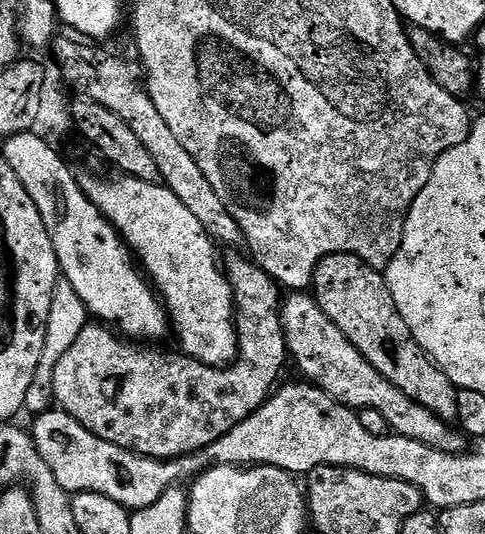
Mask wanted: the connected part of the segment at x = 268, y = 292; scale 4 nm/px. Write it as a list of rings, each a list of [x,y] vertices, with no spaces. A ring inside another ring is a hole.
[[[230,255],[224,261],[224,272],[234,292],[238,326],[237,361],[219,367],[206,365],[178,351],[157,353],[154,347],[139,347],[123,339],[105,324],[87,323],[84,331],[80,331],[80,339],[76,339],[76,343],[64,351],[64,359],[56,363],[54,399],[61,412],[72,415],[72,419],[79,421],[88,431],[116,447],[124,447],[141,457],[155,457],[161,461],[199,453],[216,443],[216,439],[228,435],[232,427],[244,423],[244,419],[248,419],[248,415],[258,410],[266,398],[275,392],[279,384],[278,376],[286,361],[288,365],[288,350],[286,332],[282,326],[283,290],[249,256],[238,256],[242,255]]]

